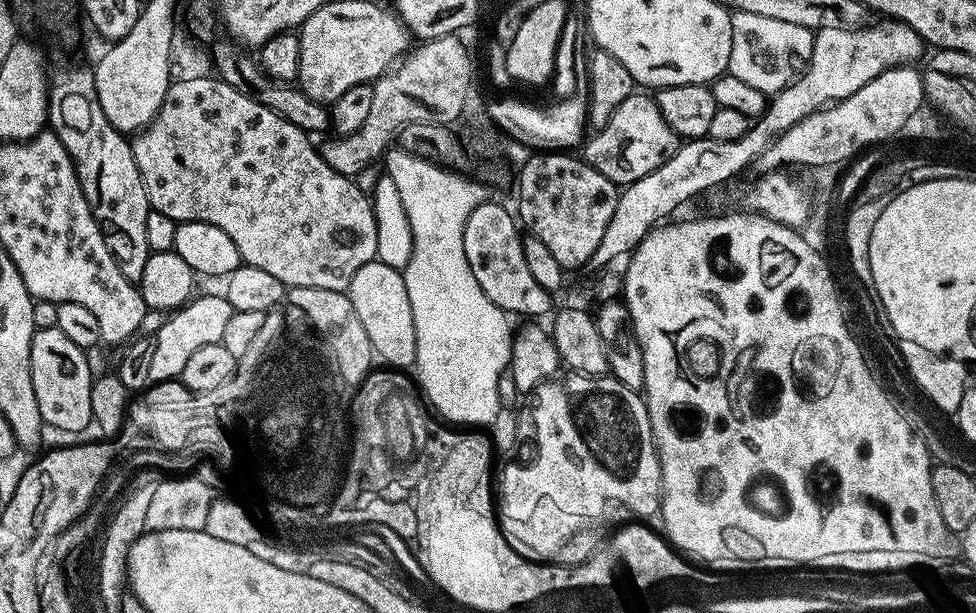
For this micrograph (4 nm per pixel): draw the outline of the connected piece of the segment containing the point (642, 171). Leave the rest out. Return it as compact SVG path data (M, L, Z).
M633 94L623 100L614 114L610 114L606 126L595 129L587 137L582 156L594 170L600 171L615 185L623 186L638 182L638 178L646 178L650 170L658 170L662 162L676 153L677 147L676 132L670 130L666 118L662 118L655 99L651 95Z

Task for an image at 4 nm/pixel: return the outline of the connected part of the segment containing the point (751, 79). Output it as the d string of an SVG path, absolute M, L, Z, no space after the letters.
M732 12L732 45L727 75L762 90L765 94L779 94L804 71L812 57L813 29L778 22L778 18L762 18L762 14Z

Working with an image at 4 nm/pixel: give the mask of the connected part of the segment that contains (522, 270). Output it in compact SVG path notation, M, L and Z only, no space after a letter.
M488 199L484 204L478 205L468 217L465 234L462 236L466 259L475 277L478 278L483 293L504 313L513 317L540 318L536 316L544 316L548 311L553 311L553 293L538 286L534 274L530 274L530 262L526 262L524 249L525 233L513 209L503 208L495 202L495 199Z

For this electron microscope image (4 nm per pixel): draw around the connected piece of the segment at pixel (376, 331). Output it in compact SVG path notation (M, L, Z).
M374 259L354 274L347 290L354 304L354 310L370 335L373 351L380 359L384 358L394 368L413 367L416 363L417 344L415 340L414 315L411 313L410 300L402 272Z

